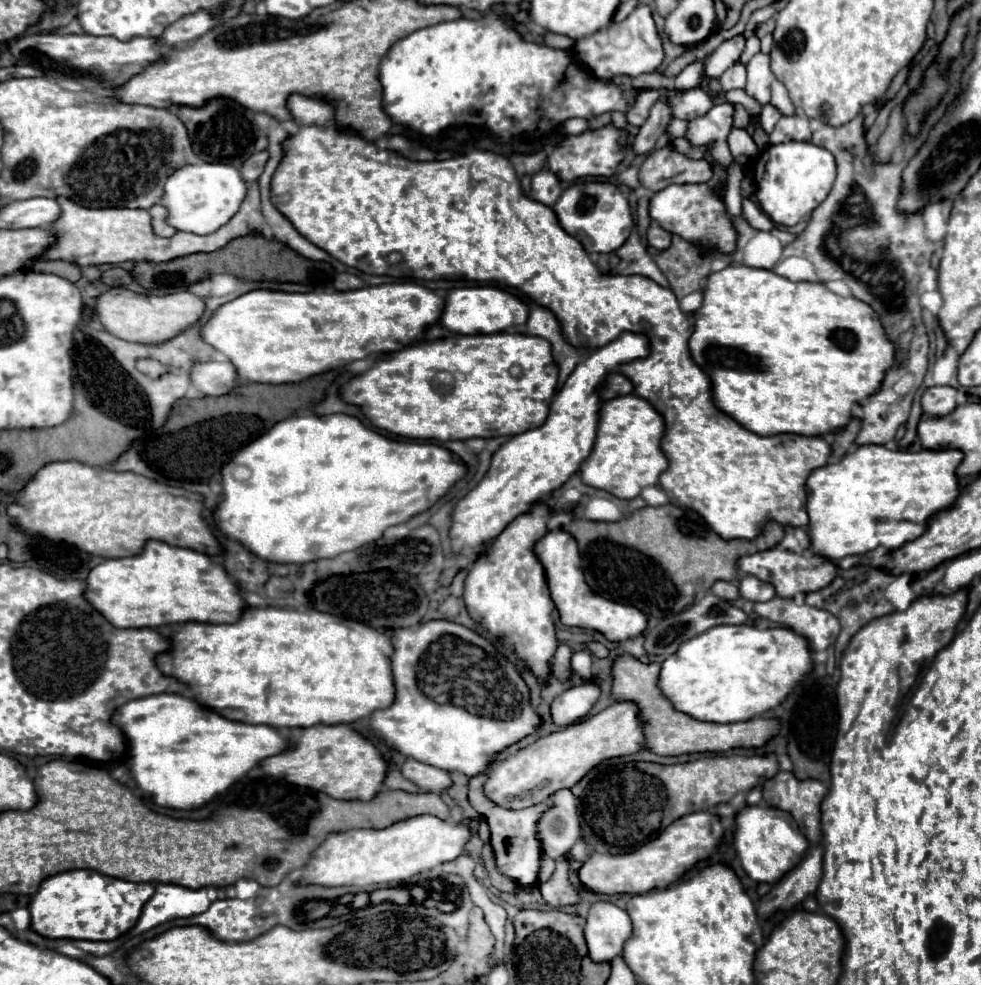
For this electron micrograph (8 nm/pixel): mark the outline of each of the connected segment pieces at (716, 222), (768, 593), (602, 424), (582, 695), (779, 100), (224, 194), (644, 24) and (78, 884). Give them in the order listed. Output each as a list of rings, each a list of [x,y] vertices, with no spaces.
[[[668,185],[650,199],[650,217],[666,231],[676,233],[688,241],[700,241],[700,245],[712,245],[722,253],[734,249],[736,231],[728,213],[724,213],[724,203],[716,195],[706,195],[706,185]]]
[[[746,575],[738,587],[740,595],[750,601],[770,601],[776,593],[772,593],[772,585],[764,585],[752,575]]]
[[[624,395],[604,401],[592,453],[580,465],[582,483],[604,489],[618,499],[634,499],[644,487],[656,485],[660,473],[668,467],[668,459],[660,453],[660,437],[664,435],[664,419],[642,397]]]
[[[582,683],[562,693],[552,703],[552,719],[556,725],[572,725],[590,713],[594,701],[600,697],[600,689],[592,683]]]
[[[780,81],[772,83],[772,101],[770,103],[776,105],[784,115],[794,115],[794,107],[790,103],[788,91],[786,91],[786,87]]]
[[[198,163],[184,165],[166,179],[160,203],[166,207],[166,223],[176,231],[210,235],[238,213],[244,197],[246,183],[240,177],[240,169],[226,163]]]
[[[638,5],[624,21],[616,23],[612,21],[606,29],[584,37],[578,43],[578,63],[586,71],[590,71],[600,79],[612,79],[618,75],[628,75],[628,77],[638,77],[642,73],[652,73],[656,71],[662,61],[664,61],[664,49],[660,35],[656,31],[652,11],[648,5]]]
[[[66,871],[42,881],[30,901],[32,929],[50,939],[110,941],[136,925],[144,901],[152,897],[152,883],[132,883],[96,871]]]

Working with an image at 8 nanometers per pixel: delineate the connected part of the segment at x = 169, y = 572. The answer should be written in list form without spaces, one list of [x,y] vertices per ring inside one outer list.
[[[146,541],[138,555],[106,559],[90,569],[84,599],[112,625],[122,629],[160,627],[186,621],[232,623],[246,605],[236,583],[222,565],[212,563],[204,553],[172,547],[162,541]]]

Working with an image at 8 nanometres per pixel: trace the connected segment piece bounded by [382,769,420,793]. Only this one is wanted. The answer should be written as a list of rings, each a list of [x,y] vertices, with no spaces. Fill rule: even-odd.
[[[390,769],[386,773],[386,779],[382,783],[386,789],[404,789],[404,791],[410,791],[410,793],[418,793],[420,789],[416,785],[412,785],[412,781],[408,781],[406,777],[402,777],[402,773],[398,769]]]

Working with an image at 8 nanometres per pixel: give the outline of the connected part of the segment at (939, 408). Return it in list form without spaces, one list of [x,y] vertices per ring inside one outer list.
[[[930,387],[922,395],[922,409],[930,417],[944,417],[956,407],[956,389],[952,387]]]

